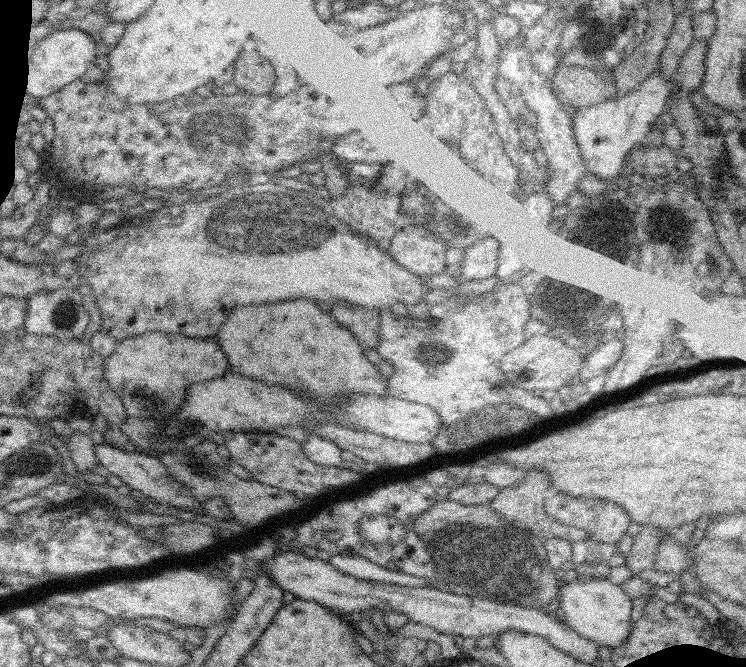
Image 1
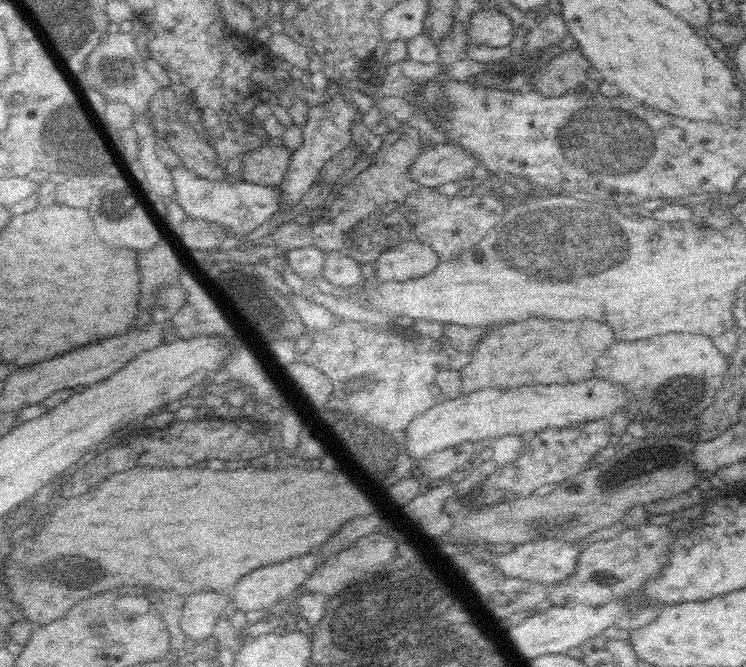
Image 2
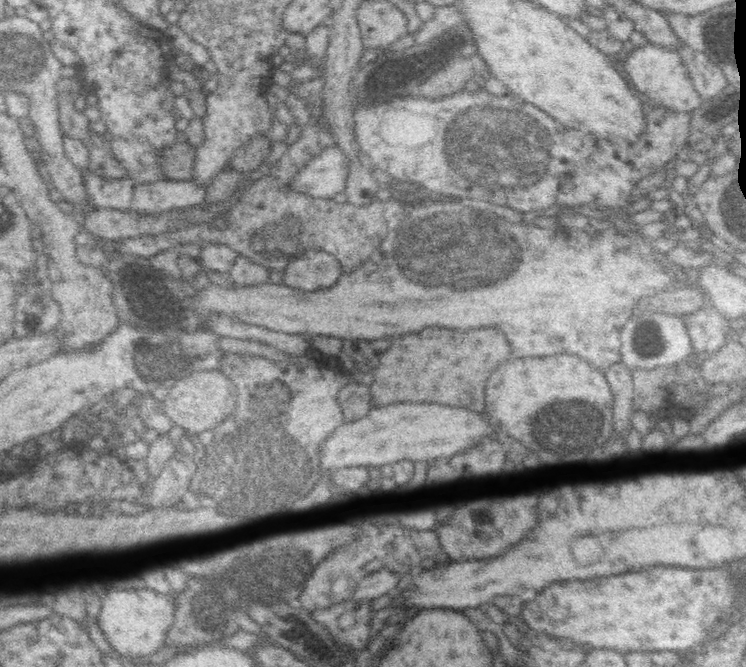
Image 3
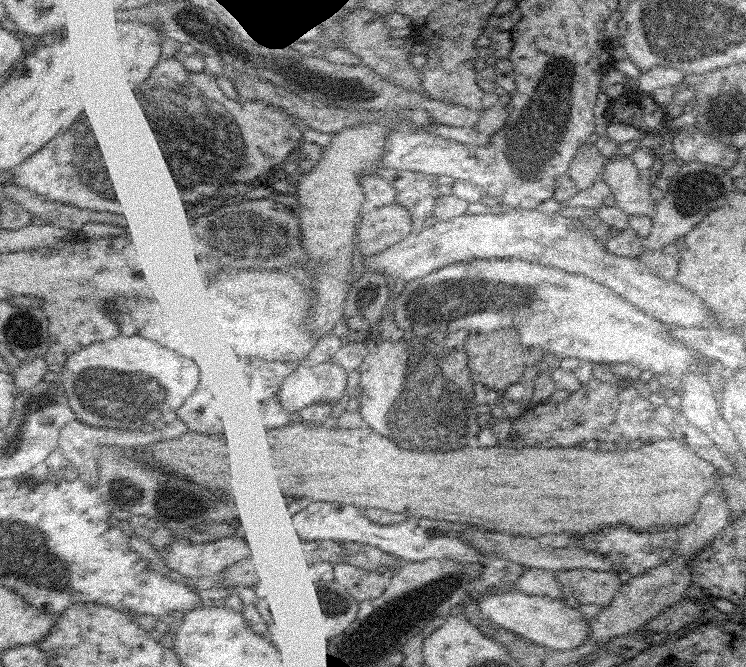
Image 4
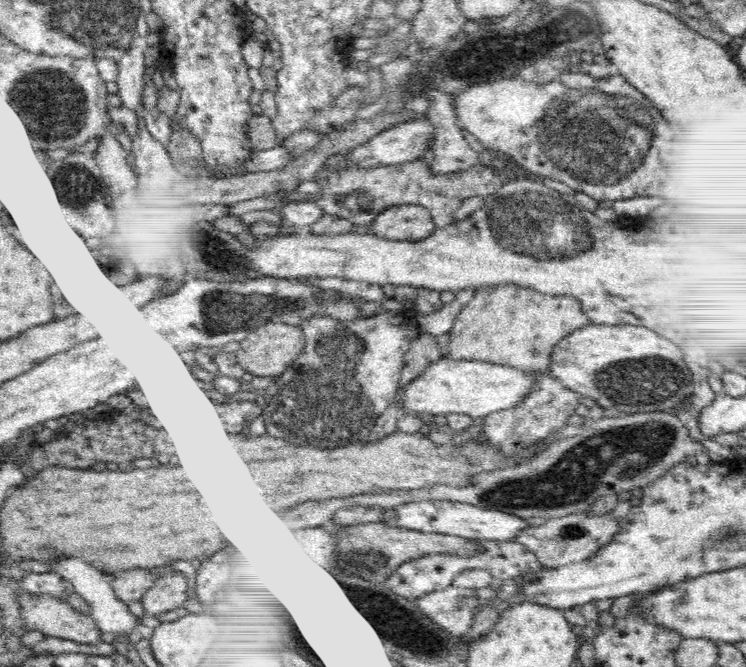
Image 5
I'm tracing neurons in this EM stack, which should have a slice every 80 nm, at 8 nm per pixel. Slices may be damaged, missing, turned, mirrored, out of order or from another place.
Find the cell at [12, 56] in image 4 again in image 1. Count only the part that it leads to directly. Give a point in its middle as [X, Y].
[64, 56]

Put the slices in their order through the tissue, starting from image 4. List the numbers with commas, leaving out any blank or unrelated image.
4, 5, 3, 2, 1

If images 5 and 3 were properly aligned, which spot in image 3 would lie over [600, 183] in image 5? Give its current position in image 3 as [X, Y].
[515, 194]

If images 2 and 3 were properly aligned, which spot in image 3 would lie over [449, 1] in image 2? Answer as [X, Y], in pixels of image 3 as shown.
[342, 3]

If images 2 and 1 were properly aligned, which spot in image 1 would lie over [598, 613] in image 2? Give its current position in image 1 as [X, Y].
[251, 559]

